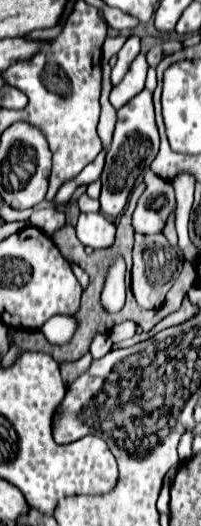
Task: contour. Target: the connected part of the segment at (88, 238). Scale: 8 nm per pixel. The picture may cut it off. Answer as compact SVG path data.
M101 212L97 214L81 214L75 226L77 238L95 250L109 248L115 242L115 224L105 218Z

